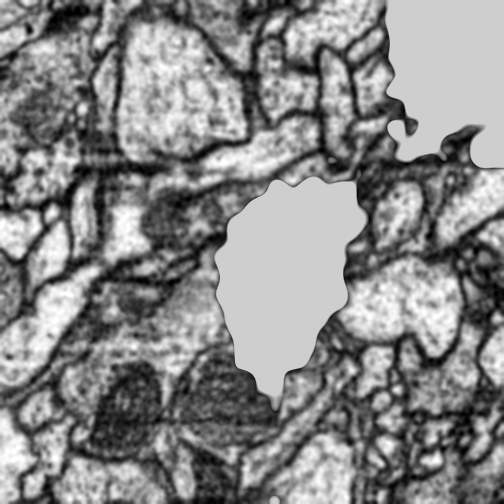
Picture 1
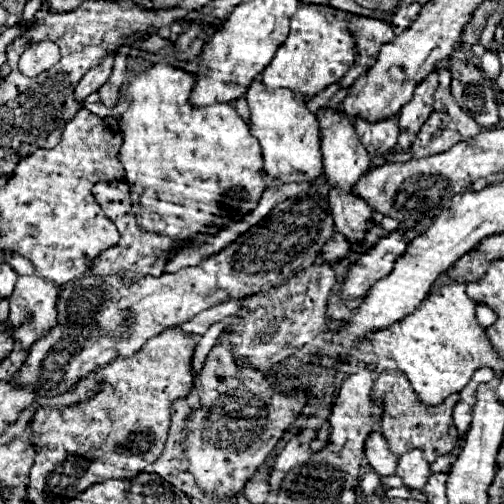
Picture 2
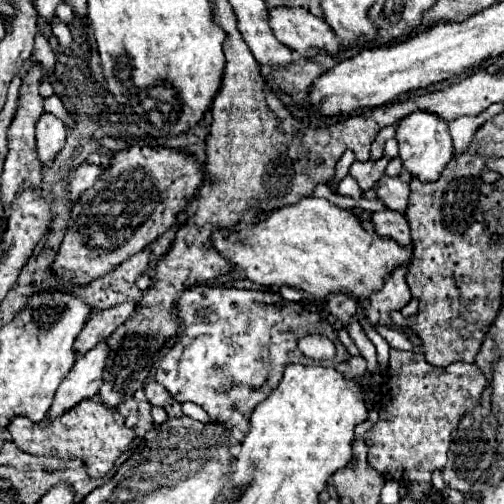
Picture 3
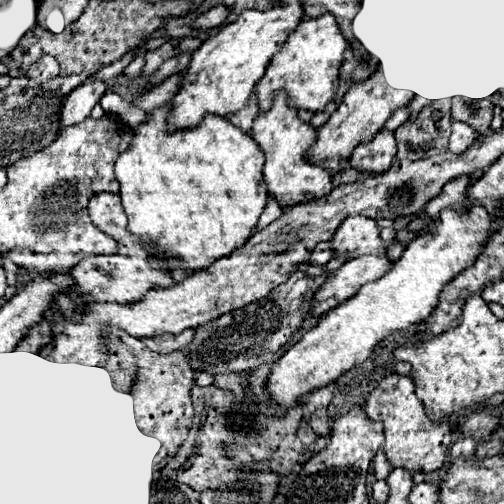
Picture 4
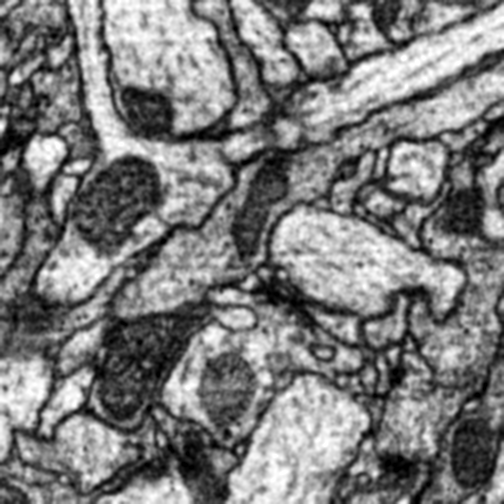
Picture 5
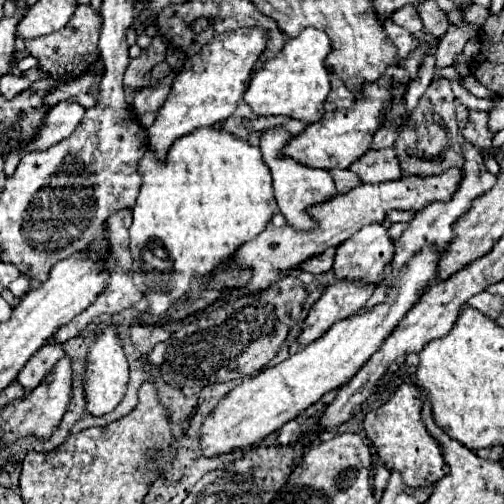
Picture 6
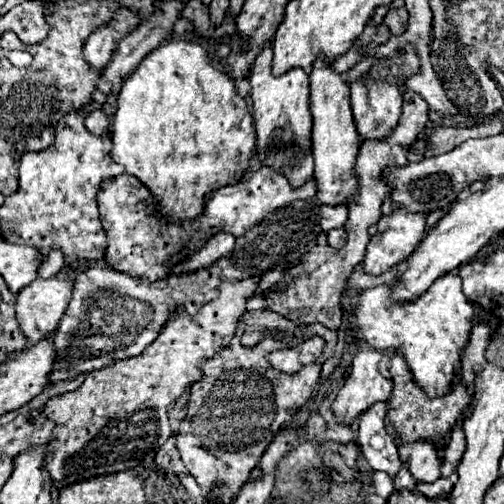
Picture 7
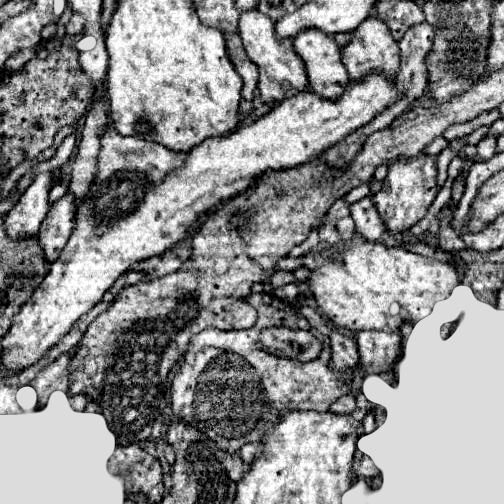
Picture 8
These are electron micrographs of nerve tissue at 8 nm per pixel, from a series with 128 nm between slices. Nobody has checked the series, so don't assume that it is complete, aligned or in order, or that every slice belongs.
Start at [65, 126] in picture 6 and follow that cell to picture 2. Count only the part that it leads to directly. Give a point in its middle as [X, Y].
[98, 77]

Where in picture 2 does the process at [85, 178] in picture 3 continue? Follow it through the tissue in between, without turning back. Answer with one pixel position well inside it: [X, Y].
[33, 307]

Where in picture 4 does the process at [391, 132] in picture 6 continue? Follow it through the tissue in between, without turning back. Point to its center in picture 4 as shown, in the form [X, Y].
[399, 118]

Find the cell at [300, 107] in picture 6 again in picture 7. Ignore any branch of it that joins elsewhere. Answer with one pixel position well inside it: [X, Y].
[325, 21]

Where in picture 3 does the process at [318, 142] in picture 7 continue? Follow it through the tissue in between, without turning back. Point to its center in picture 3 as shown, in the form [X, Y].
[297, 28]

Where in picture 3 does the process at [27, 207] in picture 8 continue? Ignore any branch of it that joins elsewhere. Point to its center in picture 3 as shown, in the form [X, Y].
[51, 134]

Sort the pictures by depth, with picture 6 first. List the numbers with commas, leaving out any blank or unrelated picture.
6, 4, 2, 7, 1, 8, 5, 3

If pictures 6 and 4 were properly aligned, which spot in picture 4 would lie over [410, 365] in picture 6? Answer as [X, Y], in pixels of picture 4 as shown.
[416, 365]

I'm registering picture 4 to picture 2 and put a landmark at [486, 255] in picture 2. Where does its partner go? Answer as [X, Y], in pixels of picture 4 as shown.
[491, 255]

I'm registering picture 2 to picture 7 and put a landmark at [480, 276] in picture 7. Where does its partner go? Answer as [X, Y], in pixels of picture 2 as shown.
[479, 273]

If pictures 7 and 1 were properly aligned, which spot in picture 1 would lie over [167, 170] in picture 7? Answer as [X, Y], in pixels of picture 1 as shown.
[164, 163]

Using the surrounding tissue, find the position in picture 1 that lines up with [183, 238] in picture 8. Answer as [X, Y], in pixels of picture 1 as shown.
[181, 238]

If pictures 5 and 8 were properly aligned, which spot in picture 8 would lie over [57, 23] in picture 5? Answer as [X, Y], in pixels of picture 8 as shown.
[56, 24]

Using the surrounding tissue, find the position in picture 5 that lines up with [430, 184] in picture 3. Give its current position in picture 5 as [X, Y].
[435, 182]

